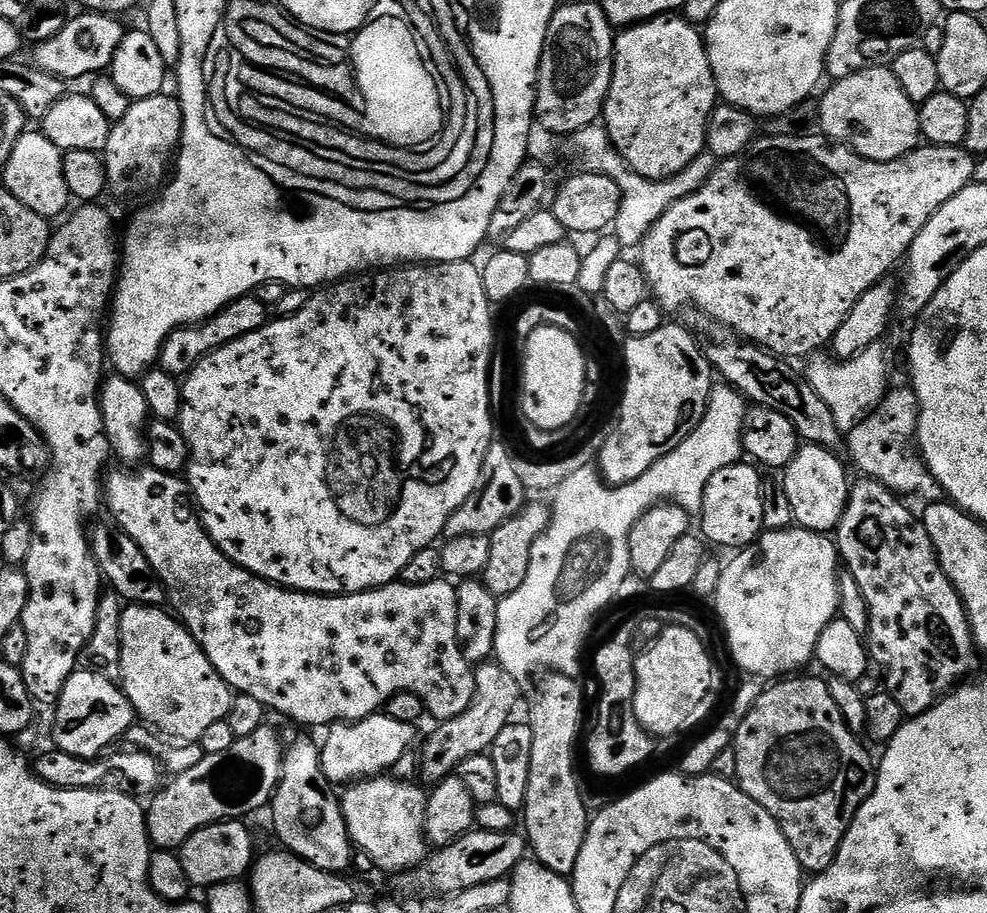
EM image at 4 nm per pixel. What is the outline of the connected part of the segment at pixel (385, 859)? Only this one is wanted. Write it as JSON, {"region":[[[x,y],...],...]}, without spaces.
{"region":[[[385,774],[343,789],[342,807],[348,835],[359,851],[370,854],[377,869],[401,874],[415,868],[426,858],[430,848],[424,834],[428,798],[425,789],[420,789],[418,785],[411,780],[398,780]]]}

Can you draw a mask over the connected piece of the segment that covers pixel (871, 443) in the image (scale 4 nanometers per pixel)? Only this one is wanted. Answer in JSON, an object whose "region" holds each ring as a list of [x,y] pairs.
{"region":[[[911,387],[889,389],[877,407],[846,434],[846,447],[857,468],[867,479],[878,481],[904,498],[917,494],[925,505],[947,501],[945,490],[929,471],[916,447],[917,418],[920,404]]]}

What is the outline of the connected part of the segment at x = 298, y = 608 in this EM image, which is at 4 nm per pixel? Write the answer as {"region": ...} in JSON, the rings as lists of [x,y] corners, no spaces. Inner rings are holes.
{"region":[[[151,466],[141,467],[139,470],[141,472],[136,472],[133,476],[127,476],[124,472],[112,472],[107,473],[106,479],[102,484],[102,496],[106,501],[106,508],[112,511],[111,519],[114,521],[116,527],[122,529],[126,535],[131,538],[134,543],[140,547],[142,554],[146,554],[146,558],[150,562],[150,566],[154,566],[154,570],[158,574],[158,578],[162,578],[164,583],[164,590],[166,593],[167,603],[170,605],[171,611],[175,613],[181,624],[187,628],[189,634],[191,634],[197,642],[199,642],[200,647],[204,649],[204,653],[208,655],[208,661],[214,666],[214,670],[218,670],[218,674],[228,683],[228,687],[235,690],[239,694],[250,694],[250,698],[258,698],[258,702],[264,704],[265,709],[271,710],[272,708],[276,712],[281,712],[284,716],[289,716],[292,720],[297,720],[300,724],[324,724],[323,726],[331,726],[334,724],[339,724],[341,722],[355,722],[358,720],[365,720],[367,716],[375,716],[377,713],[383,709],[384,704],[390,699],[394,694],[399,692],[413,692],[418,694],[418,698],[422,698],[424,707],[426,709],[427,715],[429,717],[433,716],[433,721],[443,722],[449,720],[450,718],[458,718],[458,714],[462,714],[470,706],[472,699],[476,694],[476,674],[473,665],[468,663],[468,660],[462,654],[460,649],[460,643],[456,637],[456,619],[458,618],[458,602],[456,601],[456,588],[453,585],[448,585],[447,579],[441,578],[430,582],[429,584],[423,584],[422,586],[414,586],[413,584],[406,584],[403,582],[393,582],[384,585],[382,588],[369,588],[367,592],[350,592],[347,594],[317,594],[315,592],[302,592],[299,590],[293,590],[290,588],[284,588],[281,584],[271,584],[270,581],[262,579],[261,576],[255,576],[250,570],[246,570],[242,566],[238,566],[230,558],[226,558],[221,552],[216,549],[216,544],[213,540],[208,537],[208,531],[205,530],[204,525],[200,522],[200,517],[194,511],[193,505],[189,500],[190,489],[180,476],[171,476],[165,472],[160,472],[156,468]]]}

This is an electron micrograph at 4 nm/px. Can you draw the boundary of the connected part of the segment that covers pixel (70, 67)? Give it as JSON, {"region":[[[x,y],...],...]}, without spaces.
{"region":[[[85,11],[84,16],[74,15],[67,21],[64,29],[44,43],[37,43],[35,67],[43,72],[60,76],[66,82],[80,80],[83,76],[95,77],[111,65],[114,54],[122,42],[126,31],[125,25],[119,24],[112,14]]]}

